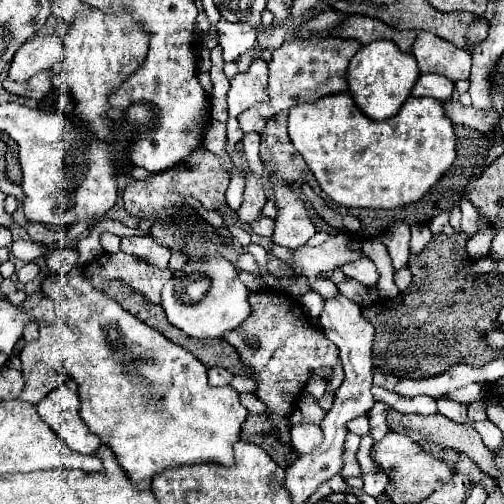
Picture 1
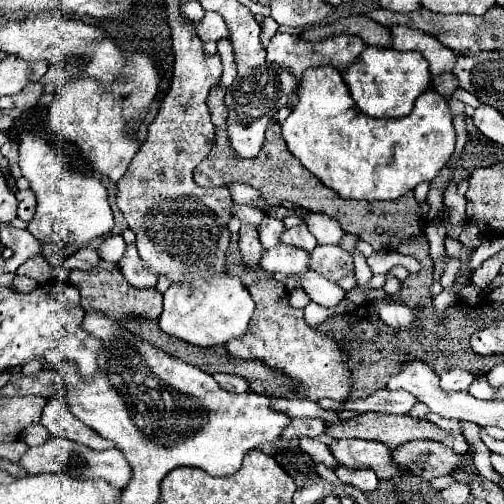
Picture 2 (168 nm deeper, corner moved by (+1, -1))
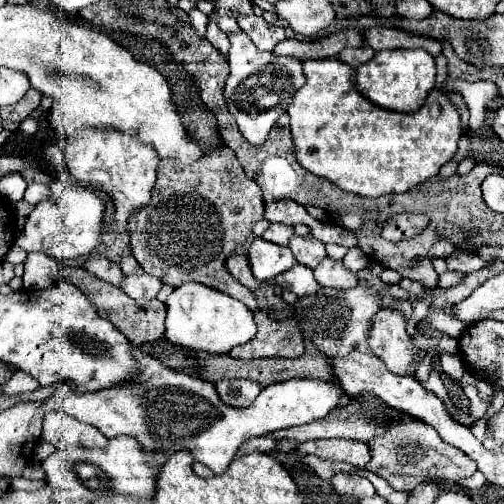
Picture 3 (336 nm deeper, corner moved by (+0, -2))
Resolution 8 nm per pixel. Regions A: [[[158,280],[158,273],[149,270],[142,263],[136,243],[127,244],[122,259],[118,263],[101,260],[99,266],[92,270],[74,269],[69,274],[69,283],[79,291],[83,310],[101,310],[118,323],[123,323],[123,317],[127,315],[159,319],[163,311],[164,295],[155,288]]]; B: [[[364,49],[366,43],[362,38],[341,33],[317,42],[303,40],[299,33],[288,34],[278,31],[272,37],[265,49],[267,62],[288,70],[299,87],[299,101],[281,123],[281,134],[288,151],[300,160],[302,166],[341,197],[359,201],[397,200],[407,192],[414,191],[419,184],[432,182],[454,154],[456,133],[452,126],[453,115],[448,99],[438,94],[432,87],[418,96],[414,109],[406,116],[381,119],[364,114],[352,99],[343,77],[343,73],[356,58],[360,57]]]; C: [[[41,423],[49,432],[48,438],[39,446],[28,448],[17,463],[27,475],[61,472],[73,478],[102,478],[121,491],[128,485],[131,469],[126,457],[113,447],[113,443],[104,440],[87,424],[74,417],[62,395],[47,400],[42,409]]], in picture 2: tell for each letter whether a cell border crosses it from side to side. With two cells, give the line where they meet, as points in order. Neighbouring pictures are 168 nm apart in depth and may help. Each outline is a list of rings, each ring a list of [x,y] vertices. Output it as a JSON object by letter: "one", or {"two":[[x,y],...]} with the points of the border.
{"A":{"two":[[117,263],[122,276],[131,285],[141,288],[154,287]]},"B":{"two":[[342,74],[329,65],[309,68],[302,75],[302,80],[298,84]]},"C":{"two":[[49,435],[65,437],[77,443],[87,445],[92,449],[100,450],[112,447]]}}

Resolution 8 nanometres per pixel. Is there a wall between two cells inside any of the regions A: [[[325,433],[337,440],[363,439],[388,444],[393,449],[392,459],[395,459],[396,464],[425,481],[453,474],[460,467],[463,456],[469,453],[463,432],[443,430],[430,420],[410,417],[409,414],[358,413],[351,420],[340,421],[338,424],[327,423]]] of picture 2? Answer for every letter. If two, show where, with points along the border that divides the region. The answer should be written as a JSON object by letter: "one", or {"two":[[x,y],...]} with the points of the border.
{"A":{"two":[[393,449],[415,439],[432,439],[462,456]]}}

